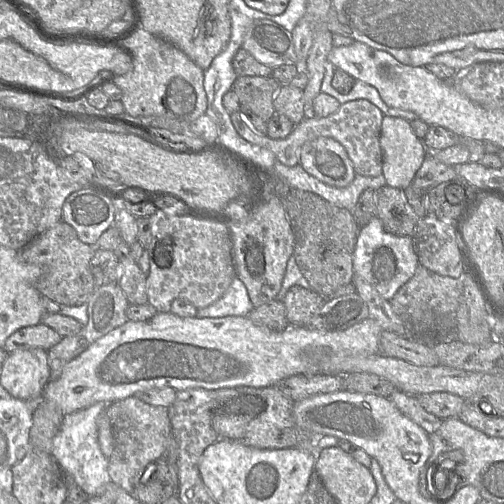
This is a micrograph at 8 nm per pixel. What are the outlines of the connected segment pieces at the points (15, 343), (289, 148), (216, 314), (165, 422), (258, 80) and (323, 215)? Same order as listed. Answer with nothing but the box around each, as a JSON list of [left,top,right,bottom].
[[4,323,61,354],[230,99,383,177],[196,277,254,318],[105,396,172,493],[231,76,280,122],[282,189,359,299]]

